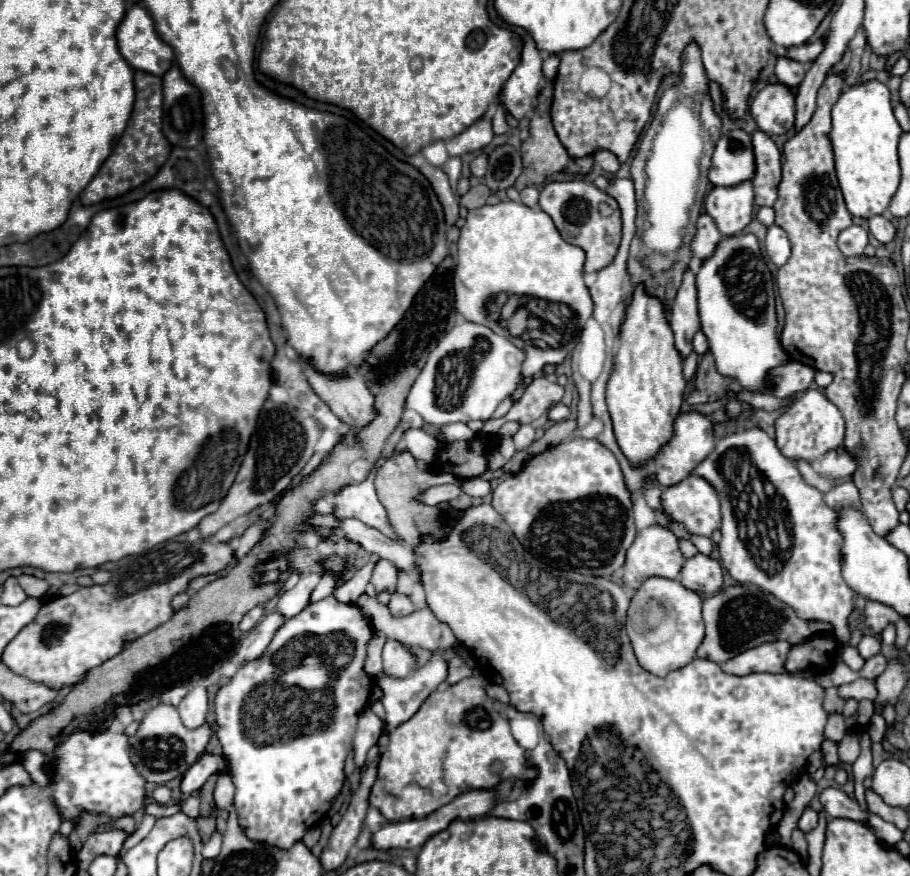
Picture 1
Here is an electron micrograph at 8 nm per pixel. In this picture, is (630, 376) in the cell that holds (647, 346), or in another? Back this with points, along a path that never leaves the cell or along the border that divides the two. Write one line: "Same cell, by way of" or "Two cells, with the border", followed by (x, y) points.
Same cell, by way of (637, 360)

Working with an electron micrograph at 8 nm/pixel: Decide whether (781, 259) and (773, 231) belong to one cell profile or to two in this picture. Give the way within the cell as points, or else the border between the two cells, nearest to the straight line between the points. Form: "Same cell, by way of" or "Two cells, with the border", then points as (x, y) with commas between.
Same cell, by way of (778, 245)

